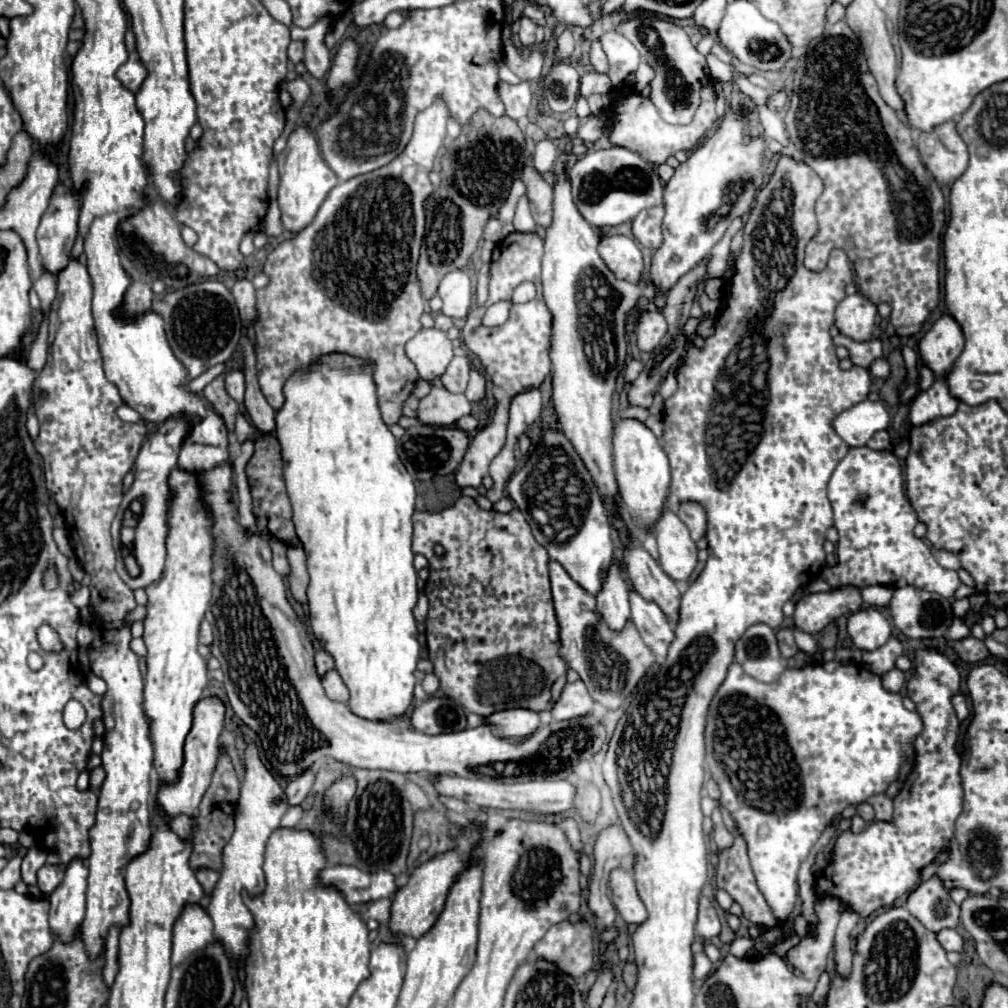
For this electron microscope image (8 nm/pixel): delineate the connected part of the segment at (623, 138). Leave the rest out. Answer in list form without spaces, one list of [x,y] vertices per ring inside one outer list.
[[[707,86],[701,88],[701,106],[699,106],[697,116],[693,118],[693,122],[687,124],[687,126],[665,124],[663,118],[659,116],[659,112],[657,112],[657,108],[653,106],[653,102],[649,98],[643,98],[637,92],[631,92],[631,88],[617,90],[617,96],[619,96],[619,104],[615,106],[615,112],[611,116],[613,128],[609,130],[609,140],[617,146],[639,152],[643,158],[647,158],[653,164],[663,164],[669,156],[673,156],[679,150],[693,150],[699,144],[699,140],[705,138],[707,130],[717,120],[715,102],[713,102],[715,94]]]

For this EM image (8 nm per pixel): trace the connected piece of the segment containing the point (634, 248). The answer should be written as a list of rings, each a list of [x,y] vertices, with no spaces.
[[[615,234],[599,240],[599,256],[619,280],[637,284],[643,272],[643,256],[633,238]]]

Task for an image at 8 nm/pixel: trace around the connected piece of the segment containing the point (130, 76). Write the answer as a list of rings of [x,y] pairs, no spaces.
[[[137,52],[129,54],[129,60],[119,68],[117,78],[123,82],[123,86],[127,86],[131,92],[137,92],[143,84],[143,80],[147,78],[147,70],[139,58]]]

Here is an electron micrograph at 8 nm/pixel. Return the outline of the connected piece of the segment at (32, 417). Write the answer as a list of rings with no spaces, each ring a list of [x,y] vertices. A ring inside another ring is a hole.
[[[33,400],[31,406],[29,407],[29,410],[27,411],[26,427],[29,435],[31,436],[31,439],[34,441],[38,436],[40,426],[37,416],[35,414]]]

